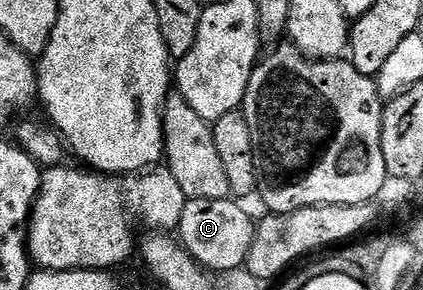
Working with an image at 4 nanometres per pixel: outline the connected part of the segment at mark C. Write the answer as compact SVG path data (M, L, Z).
M234 199L188 200L177 229L178 239L188 254L208 273L222 274L244 267L257 231L256 221Z

